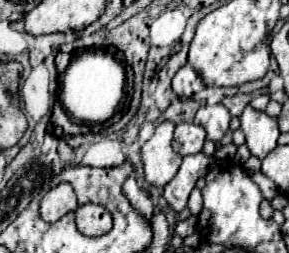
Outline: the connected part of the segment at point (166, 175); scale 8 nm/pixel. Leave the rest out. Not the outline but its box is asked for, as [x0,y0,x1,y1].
[141,123,181,187]

